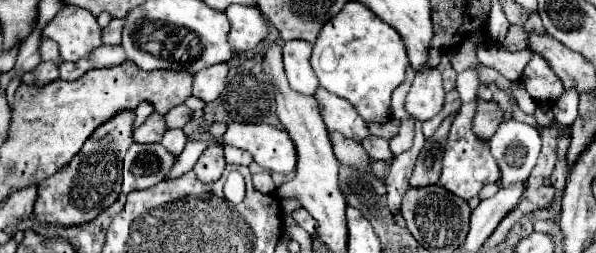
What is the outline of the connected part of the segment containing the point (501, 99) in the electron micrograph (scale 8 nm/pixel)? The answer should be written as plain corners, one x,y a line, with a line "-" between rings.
488,84
487,86
492,91
493,100
505,110
505,120
509,120
509,118
511,118
511,106
513,106
513,102
511,102
509,96
507,96
505,92
501,92
495,84

